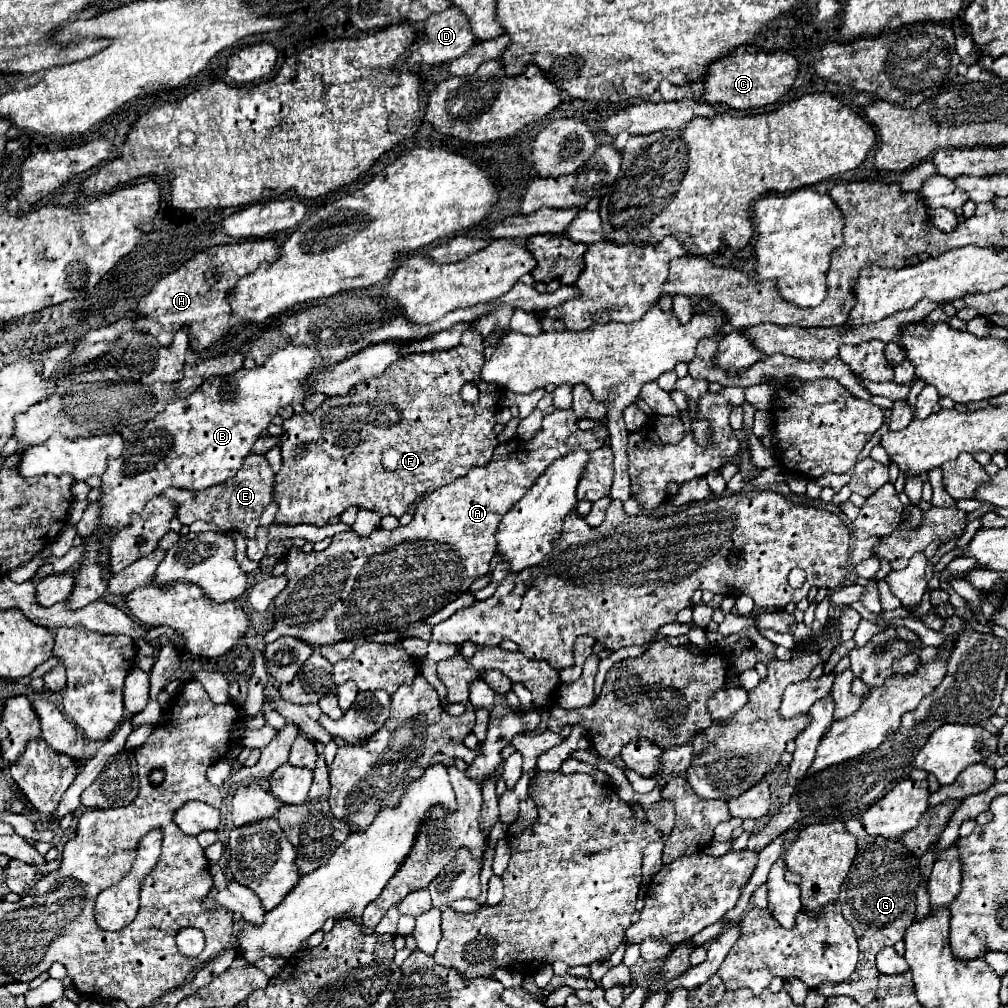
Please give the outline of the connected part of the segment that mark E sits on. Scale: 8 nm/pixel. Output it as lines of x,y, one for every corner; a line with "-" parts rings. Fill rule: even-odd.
250,452
240,466
240,472
232,480
206,488
204,492
170,488
168,492
164,492
164,496
178,506
178,520
182,524
192,524
200,518
222,530
232,530
246,534
246,538
254,538
256,528
260,526
260,514
272,502
274,496
274,472
264,454

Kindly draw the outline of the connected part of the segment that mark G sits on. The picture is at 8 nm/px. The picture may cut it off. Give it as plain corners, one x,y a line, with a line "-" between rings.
878,836
872,844
858,850
838,896
842,916
850,922
858,938
858,964
846,982
823,982
820,988
816,988
818,994
826,998
839,995
852,996
860,1004
872,1002
880,975
875,964
876,954
902,940
906,928
914,922
916,888
920,886
922,880
924,878
918,858
912,856
908,848
904,848
902,840
888,840

